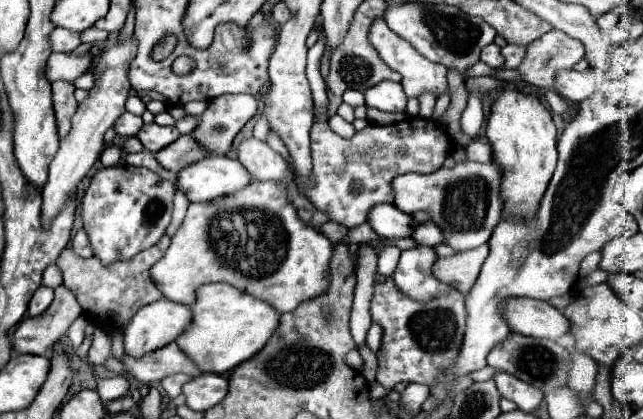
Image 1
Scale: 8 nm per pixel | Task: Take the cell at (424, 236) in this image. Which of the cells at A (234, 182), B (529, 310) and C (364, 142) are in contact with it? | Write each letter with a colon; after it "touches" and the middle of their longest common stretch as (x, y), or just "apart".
A: apart
B: apart
C: touches (413, 228)

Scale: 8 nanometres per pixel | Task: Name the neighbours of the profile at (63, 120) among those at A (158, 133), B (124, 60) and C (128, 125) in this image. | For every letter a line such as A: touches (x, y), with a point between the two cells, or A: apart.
A: apart
B: touches (70, 123)
C: apart

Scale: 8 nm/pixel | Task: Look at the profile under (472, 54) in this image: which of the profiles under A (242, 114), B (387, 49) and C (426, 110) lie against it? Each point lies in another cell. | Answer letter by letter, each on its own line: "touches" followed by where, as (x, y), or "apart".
A: apart
B: touches (412, 44)
C: apart

